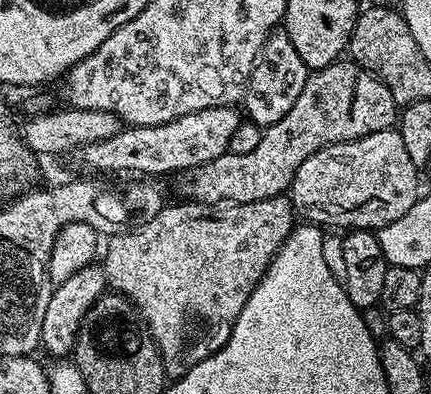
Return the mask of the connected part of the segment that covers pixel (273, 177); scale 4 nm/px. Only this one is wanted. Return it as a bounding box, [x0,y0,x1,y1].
[184,58,398,204]

